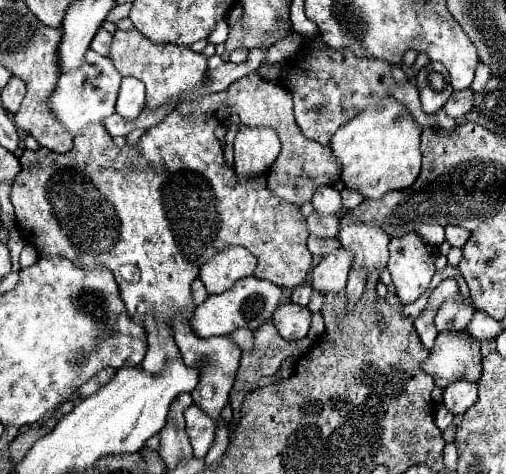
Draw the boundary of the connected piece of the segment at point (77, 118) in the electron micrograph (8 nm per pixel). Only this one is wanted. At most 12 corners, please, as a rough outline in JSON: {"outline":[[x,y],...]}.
{"outline":[[89,51],[61,69],[53,115],[77,135],[115,113],[121,75]]}

